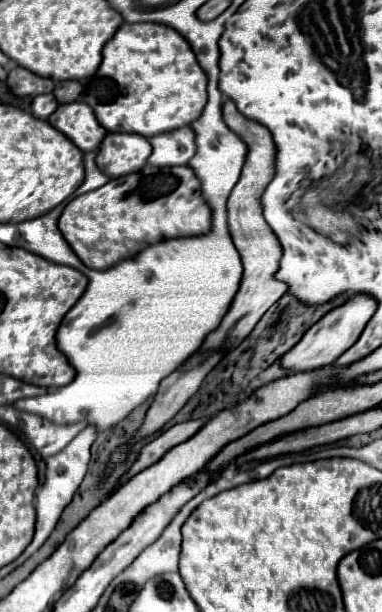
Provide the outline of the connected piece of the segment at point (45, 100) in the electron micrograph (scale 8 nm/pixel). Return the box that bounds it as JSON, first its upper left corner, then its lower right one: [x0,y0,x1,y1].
[32,94,58,120]

